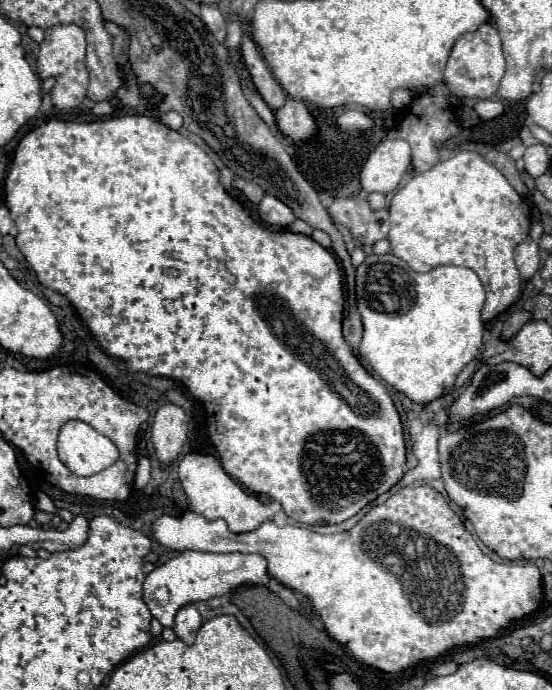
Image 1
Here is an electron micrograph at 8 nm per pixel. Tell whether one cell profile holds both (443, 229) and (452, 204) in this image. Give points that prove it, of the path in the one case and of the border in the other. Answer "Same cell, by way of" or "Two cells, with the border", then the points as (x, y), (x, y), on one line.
Same cell, by way of (445, 217)

